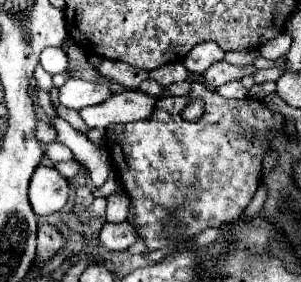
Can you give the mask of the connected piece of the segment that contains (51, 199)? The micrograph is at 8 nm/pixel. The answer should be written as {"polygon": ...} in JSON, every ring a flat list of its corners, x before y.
{"polygon":[[40,165,30,179,28,199,38,217,52,215,66,205,68,183,54,167]]}

